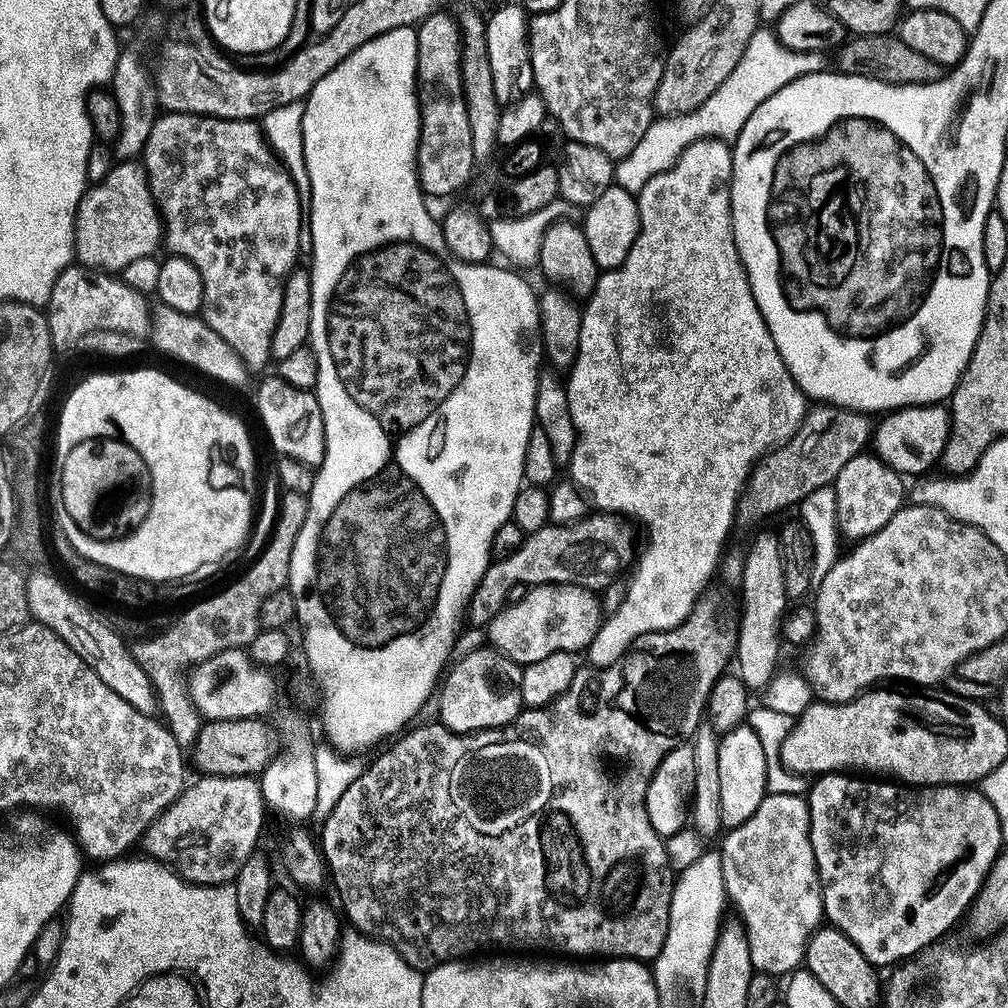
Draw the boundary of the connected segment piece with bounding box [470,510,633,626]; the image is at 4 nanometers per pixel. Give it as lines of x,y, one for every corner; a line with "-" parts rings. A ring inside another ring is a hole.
596,510
572,524
548,522
537,532
525,535
518,550
493,559
486,574
482,574
470,603
471,623
488,625
509,603
510,592
520,585
577,584
593,590
607,588
619,577
624,563
633,559
632,532
627,526
619,515

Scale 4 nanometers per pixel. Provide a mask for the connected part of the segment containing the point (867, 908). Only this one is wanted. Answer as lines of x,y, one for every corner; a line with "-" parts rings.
830,772
811,781
806,799
810,846
816,848
828,876
832,923
839,935
853,940
881,966
907,961
914,952
924,954
930,945
949,937
957,929
956,923
965,919
968,904
986,882
986,874
990,874
990,866
1000,852
998,814
983,791
972,786
905,786

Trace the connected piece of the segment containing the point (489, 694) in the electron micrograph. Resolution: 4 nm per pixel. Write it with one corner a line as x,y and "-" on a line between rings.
491,646
468,652
465,656
459,657
455,663
447,669
442,680
442,687
438,692
438,698
440,694
440,716
438,716
438,720
449,732
467,734
469,732
482,732
486,728
501,728
502,725
509,724
515,716
520,715
525,707
520,689
524,672
521,665
514,663
510,657
504,656

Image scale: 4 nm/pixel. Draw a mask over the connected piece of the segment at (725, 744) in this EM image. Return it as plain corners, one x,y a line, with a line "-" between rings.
747,722
739,724
734,730
720,736
718,746
718,779
722,781
722,822
724,828
731,830
742,826
762,802
768,786
766,770
766,750
758,742
758,734

